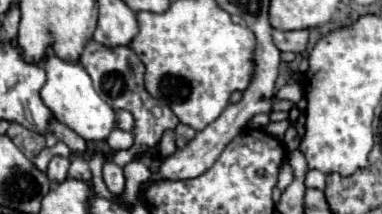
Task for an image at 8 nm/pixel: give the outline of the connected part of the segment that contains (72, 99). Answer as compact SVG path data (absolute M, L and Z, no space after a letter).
M48 51L44 69L46 69L48 81L42 87L40 95L42 95L42 101L46 103L46 107L54 113L54 117L60 123L68 125L72 131L76 131L86 141L106 141L110 131L114 131L118 127L116 111L106 101L102 101L100 95L94 91L92 79L84 71L84 67L80 63L74 63L74 65L64 63L52 51Z

